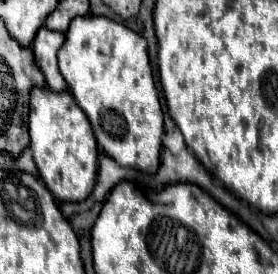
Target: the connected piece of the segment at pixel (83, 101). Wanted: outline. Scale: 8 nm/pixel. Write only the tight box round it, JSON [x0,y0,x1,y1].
[58,16,164,174]

